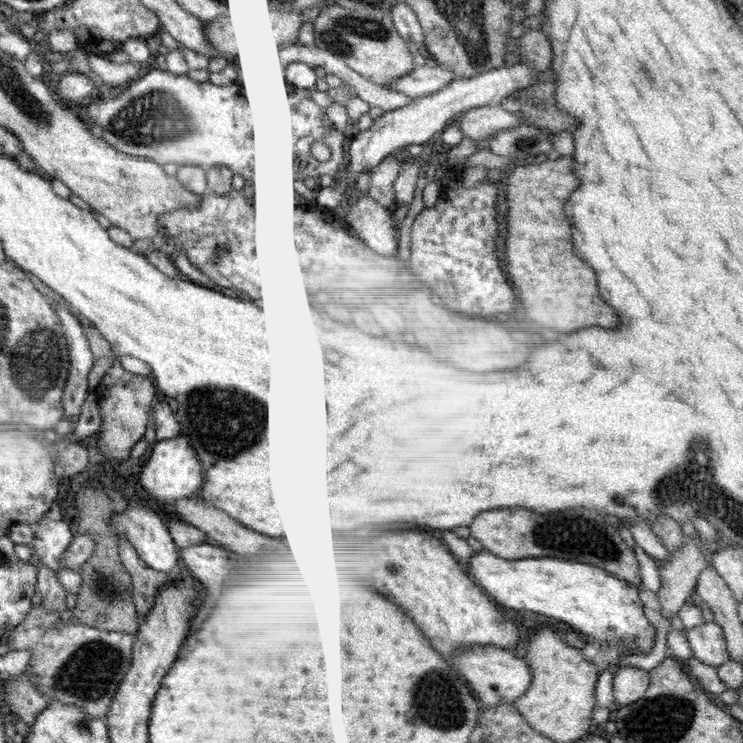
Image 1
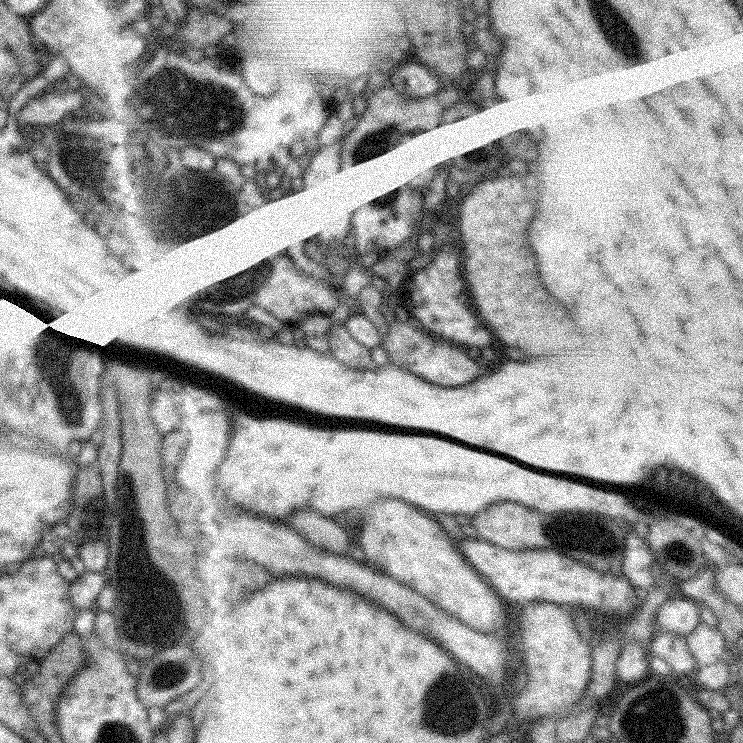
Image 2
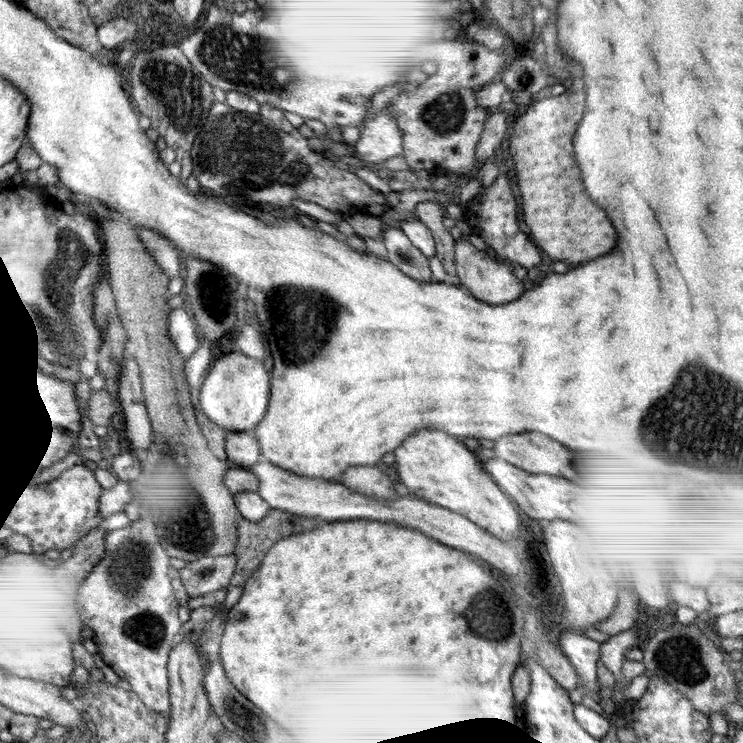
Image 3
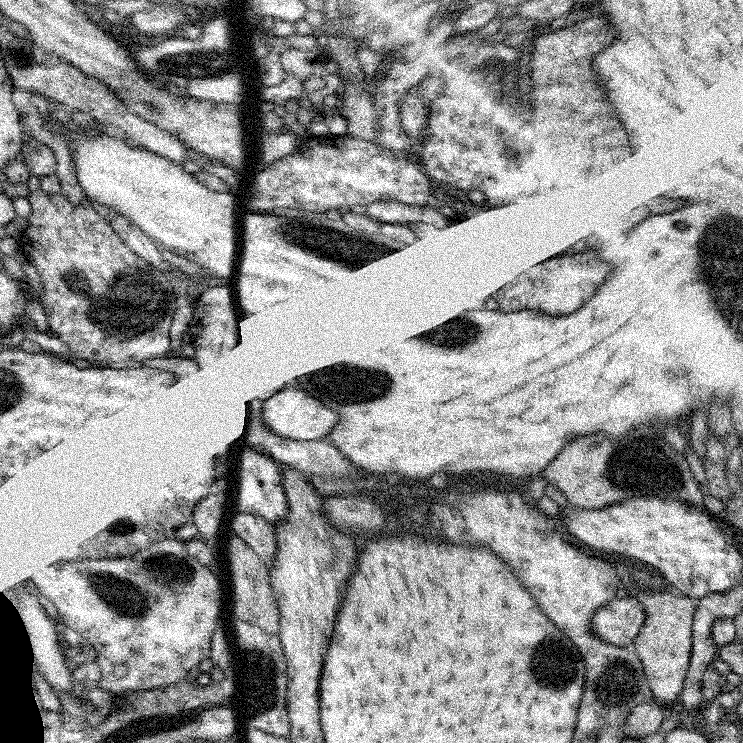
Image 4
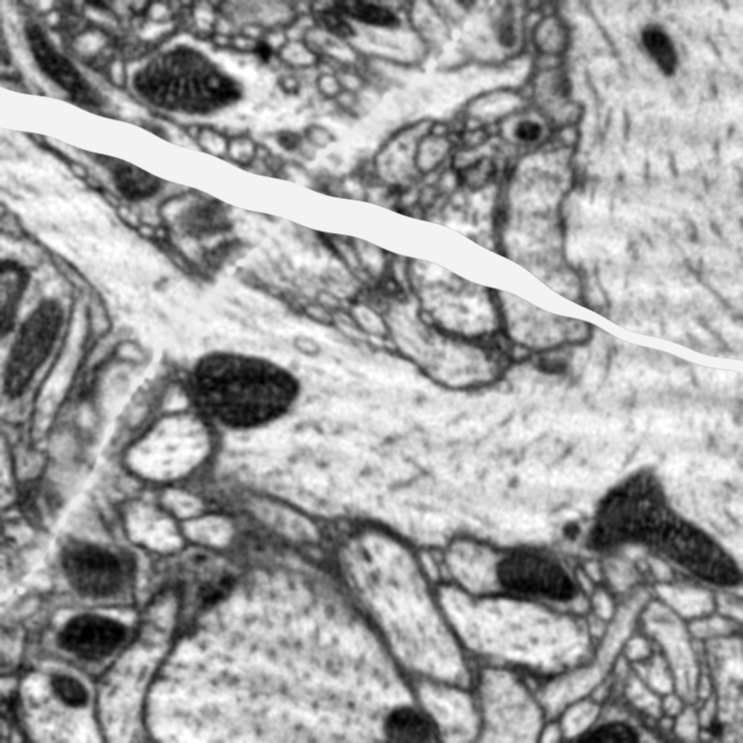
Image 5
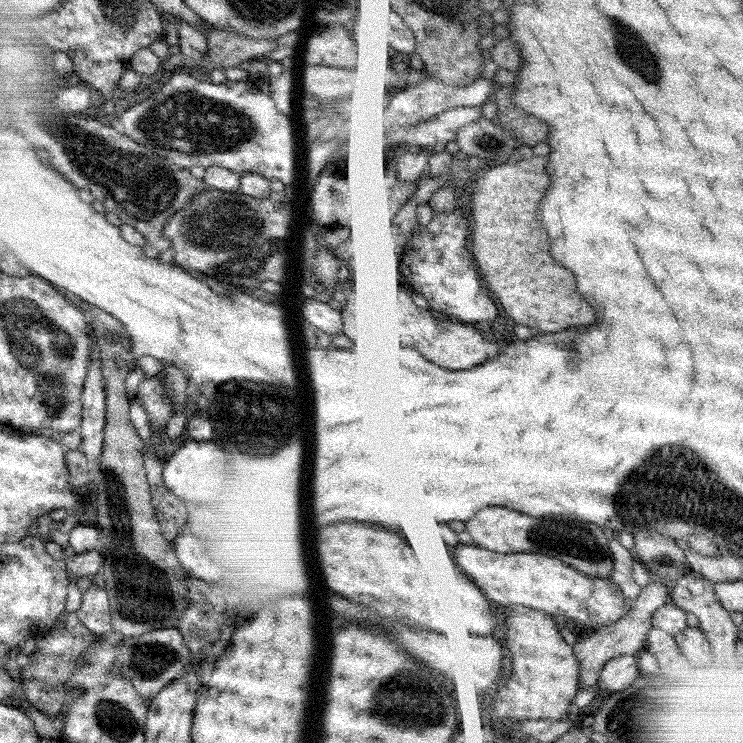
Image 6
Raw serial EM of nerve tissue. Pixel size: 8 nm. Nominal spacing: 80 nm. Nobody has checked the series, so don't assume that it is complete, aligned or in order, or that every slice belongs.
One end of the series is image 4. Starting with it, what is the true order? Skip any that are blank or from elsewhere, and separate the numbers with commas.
4, 1, 5, 6, 2, 3

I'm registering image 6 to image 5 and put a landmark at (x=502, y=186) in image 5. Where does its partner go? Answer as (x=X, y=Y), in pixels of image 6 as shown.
(x=478, y=198)

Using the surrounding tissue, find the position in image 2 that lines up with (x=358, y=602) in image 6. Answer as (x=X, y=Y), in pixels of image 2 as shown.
(x=412, y=596)

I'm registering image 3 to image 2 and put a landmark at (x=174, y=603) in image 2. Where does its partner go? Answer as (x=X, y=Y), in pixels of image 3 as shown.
(x=209, y=517)

